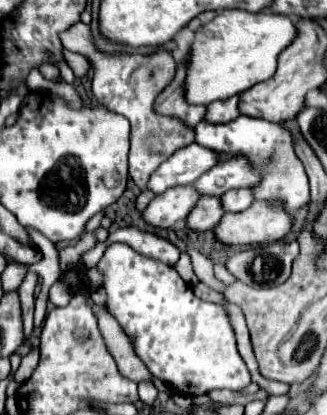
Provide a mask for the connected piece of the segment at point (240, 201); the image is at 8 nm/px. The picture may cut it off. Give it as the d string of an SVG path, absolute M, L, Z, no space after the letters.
M238 188L238 190L224 192L220 196L220 202L224 206L224 212L242 212L254 202L254 198L252 198L252 190Z

